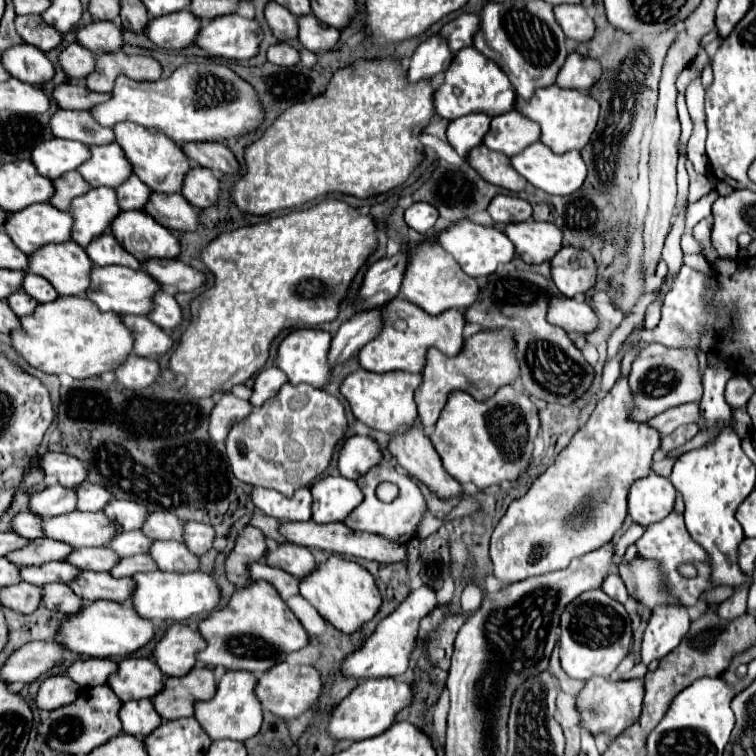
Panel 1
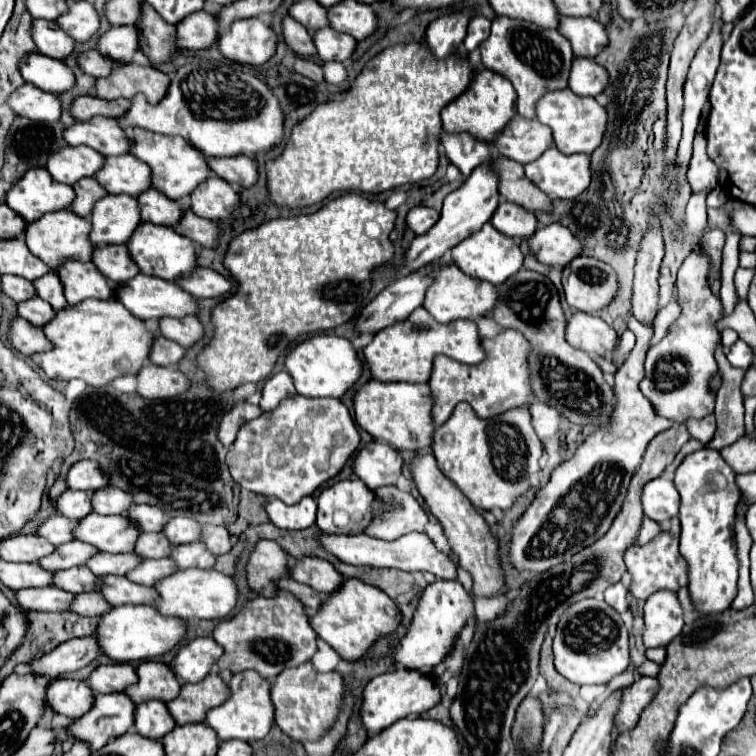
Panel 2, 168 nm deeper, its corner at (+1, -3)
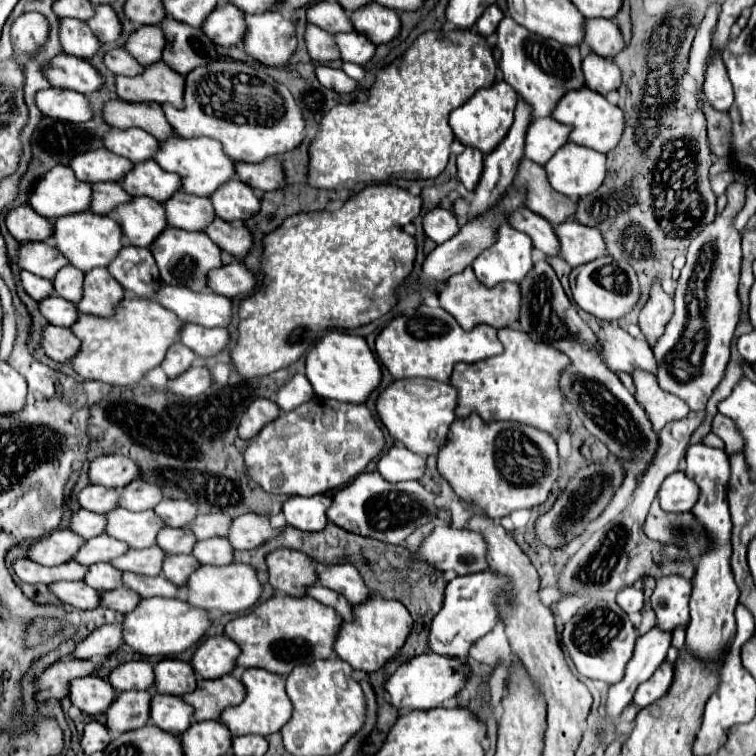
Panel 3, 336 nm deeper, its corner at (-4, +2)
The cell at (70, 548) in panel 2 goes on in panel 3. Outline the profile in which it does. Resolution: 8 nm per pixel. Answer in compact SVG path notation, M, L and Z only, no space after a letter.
M98 535L82 545L82 549L74 555L74 561L88 567L88 565L100 563L100 561L110 561L110 559L126 553L126 549L128 547L122 541L116 541L114 537L108 537L108 535Z

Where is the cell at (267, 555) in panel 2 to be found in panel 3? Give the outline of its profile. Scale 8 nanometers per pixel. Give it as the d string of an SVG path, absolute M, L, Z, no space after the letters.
M276 549L266 557L268 565L268 583L280 595L302 597L306 595L306 587L316 583L316 569L312 567L312 559L308 559L300 551L292 549Z

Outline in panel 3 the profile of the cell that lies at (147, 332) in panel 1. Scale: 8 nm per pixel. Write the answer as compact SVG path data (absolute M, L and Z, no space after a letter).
M176 341L166 353L166 357L162 361L162 369L168 377L176 377L182 371L186 371L194 363L194 359L196 359L196 355L192 353L192 349L188 349L180 341Z

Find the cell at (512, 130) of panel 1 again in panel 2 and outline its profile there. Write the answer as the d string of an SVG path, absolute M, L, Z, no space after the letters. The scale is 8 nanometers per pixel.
M519 114L505 126L505 130L493 142L495 152L499 156L507 156L511 160L517 160L519 164L529 164L537 160L551 144L551 128L541 124L537 118L527 120Z

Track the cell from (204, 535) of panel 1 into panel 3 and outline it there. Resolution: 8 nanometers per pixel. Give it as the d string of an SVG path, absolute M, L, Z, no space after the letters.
M248 513L232 521L226 539L234 549L254 549L268 541L268 537L276 537L276 533L280 533L280 529L274 529L268 517Z

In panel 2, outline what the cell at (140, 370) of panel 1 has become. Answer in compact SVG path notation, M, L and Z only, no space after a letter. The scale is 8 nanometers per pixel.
M147 364L137 374L137 392L143 398L175 398L191 388L191 380L175 366L155 366Z

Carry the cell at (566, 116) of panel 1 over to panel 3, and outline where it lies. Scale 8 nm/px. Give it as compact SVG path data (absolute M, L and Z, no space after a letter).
M580 87L574 91L568 91L554 107L552 117L564 125L570 125L570 141L576 145L584 145L590 149L596 149L600 153L608 153L610 149L616 147L616 143L620 141L620 135L624 131L624 113L620 107L608 103L600 93L588 89L588 87Z

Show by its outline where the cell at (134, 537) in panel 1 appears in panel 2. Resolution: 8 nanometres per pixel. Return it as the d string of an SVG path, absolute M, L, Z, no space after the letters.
M163 532L159 534L141 534L139 542L135 544L135 552L143 558L167 558L171 554L171 542Z

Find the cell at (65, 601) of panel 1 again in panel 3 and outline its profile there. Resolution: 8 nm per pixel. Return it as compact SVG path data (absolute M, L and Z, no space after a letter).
M118 587L114 591L102 591L100 599L102 599L104 607L118 611L118 613L132 611L140 601L140 597L136 593L132 593L130 589L124 589L124 587Z

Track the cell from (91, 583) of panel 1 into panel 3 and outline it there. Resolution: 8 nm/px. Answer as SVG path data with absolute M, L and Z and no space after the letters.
M124 573L122 575L124 587L138 593L140 597L176 597L176 585L166 581L162 575L156 577L144 577L136 573Z

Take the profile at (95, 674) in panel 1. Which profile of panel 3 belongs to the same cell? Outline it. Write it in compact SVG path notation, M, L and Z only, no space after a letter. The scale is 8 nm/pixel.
M128 661L128 663L118 665L110 673L108 681L116 691L150 689L154 681L154 669L150 661Z

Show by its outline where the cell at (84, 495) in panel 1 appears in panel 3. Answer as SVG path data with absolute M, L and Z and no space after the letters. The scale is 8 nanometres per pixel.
M136 479L130 485L120 489L120 507L128 509L128 511L152 509L162 499L164 497L162 497L160 489L156 489L156 485L148 485L146 481L140 481L140 479Z

